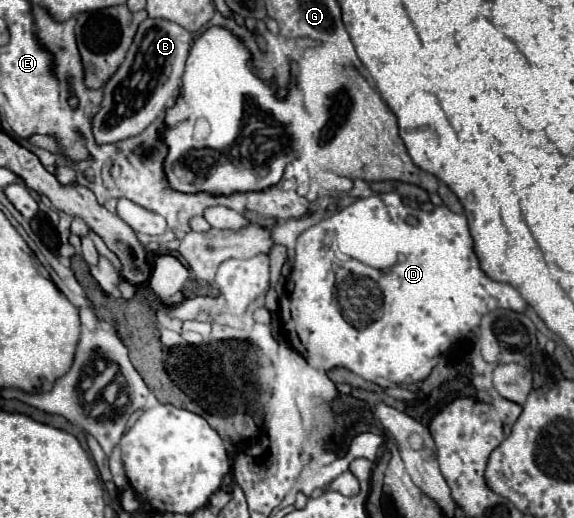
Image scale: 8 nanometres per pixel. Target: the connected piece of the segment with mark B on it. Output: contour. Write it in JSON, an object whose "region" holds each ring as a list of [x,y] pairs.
{"region":[[[147,17],[139,25],[125,61],[103,87],[101,111],[93,119],[93,133],[99,145],[139,135],[167,109],[181,85],[191,39],[193,35],[187,29],[165,19]]]}

